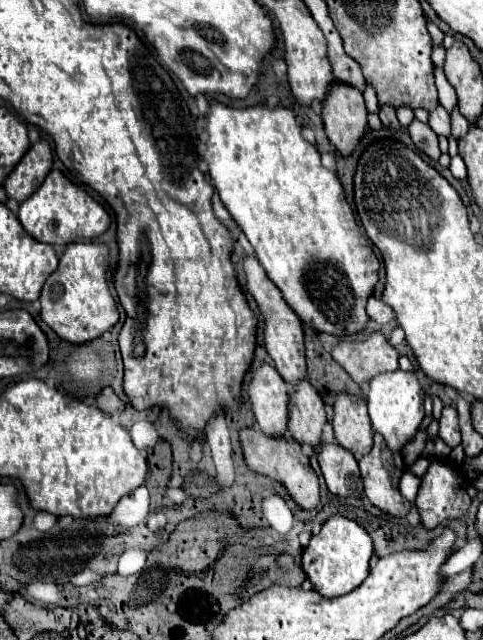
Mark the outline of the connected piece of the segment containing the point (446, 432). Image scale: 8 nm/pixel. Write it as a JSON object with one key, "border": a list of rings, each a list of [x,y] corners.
{"border":[[[443,407],[443,415],[439,419],[439,437],[449,447],[457,447],[461,443],[461,433],[459,433],[459,423],[457,423],[455,407]]]}

